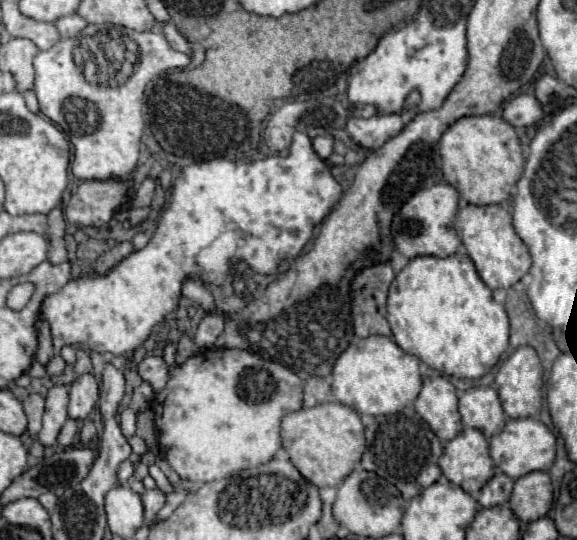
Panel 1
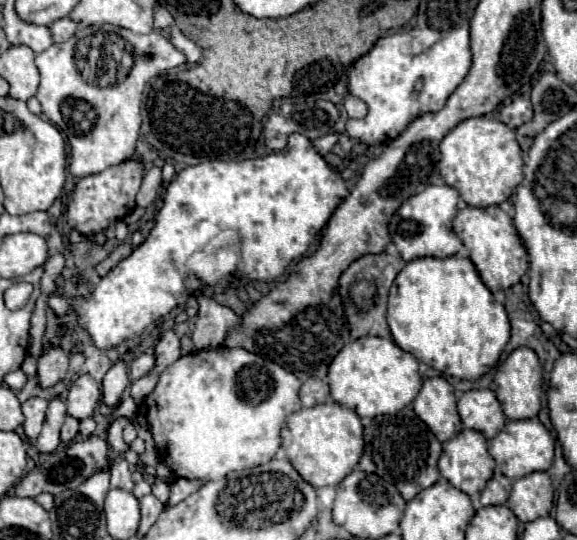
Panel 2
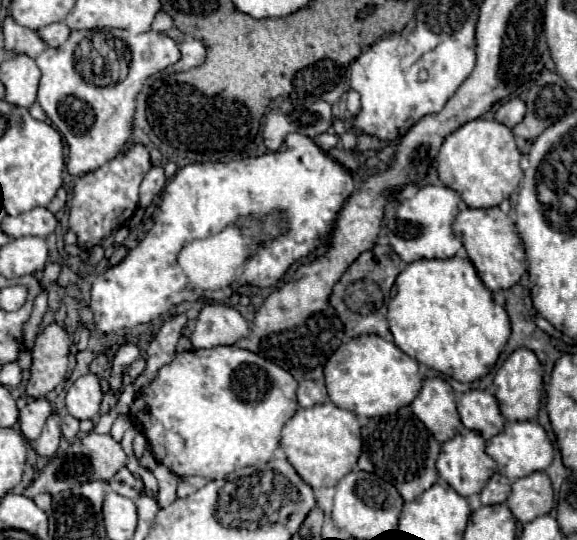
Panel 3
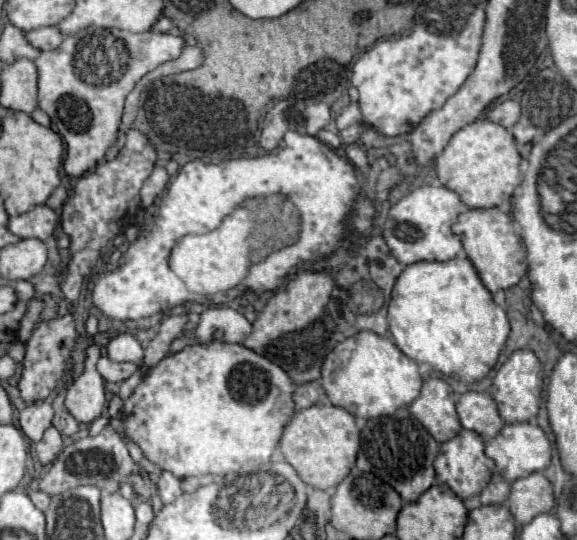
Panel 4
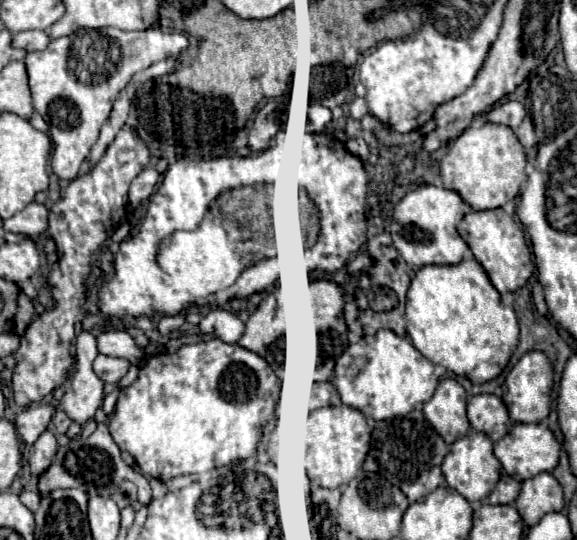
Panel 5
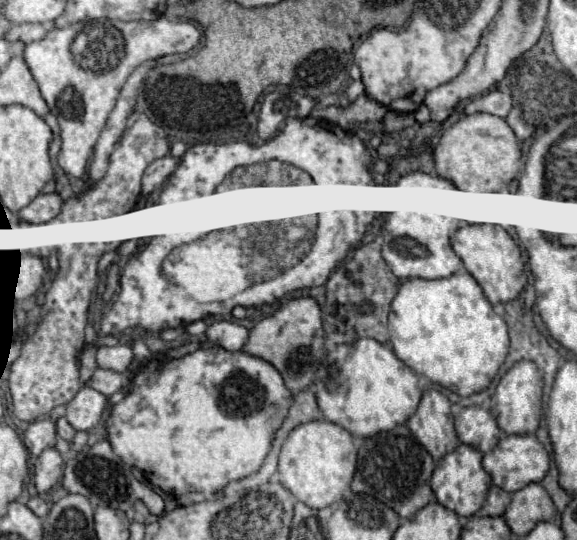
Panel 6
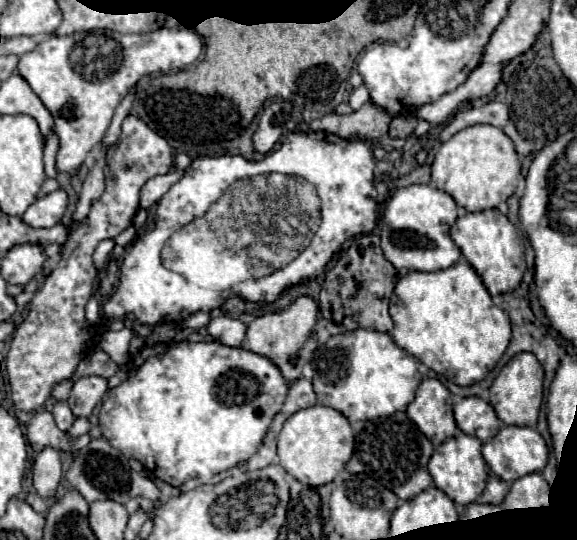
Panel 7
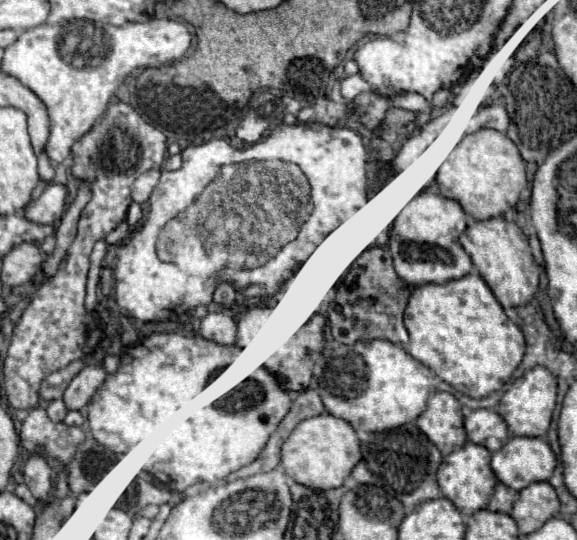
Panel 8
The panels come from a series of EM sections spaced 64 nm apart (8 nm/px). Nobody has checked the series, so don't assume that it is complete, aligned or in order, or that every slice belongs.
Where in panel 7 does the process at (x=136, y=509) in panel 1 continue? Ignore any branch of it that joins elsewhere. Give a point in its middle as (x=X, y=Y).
(x=108, y=520)

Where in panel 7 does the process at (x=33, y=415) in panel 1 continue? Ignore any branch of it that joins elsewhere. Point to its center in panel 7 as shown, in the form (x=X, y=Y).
(x=43, y=433)

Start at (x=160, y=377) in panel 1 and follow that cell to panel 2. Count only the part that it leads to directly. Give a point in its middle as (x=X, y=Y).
(x=144, y=364)

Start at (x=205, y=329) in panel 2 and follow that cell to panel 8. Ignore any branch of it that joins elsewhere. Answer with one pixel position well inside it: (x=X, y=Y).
(x=222, y=330)

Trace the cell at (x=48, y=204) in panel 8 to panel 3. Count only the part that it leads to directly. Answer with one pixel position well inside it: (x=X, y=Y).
(x=40, y=222)

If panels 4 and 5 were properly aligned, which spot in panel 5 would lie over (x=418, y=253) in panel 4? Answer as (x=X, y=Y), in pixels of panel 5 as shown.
(x=427, y=253)

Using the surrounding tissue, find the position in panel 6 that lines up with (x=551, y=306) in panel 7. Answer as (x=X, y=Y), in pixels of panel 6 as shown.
(x=551, y=316)

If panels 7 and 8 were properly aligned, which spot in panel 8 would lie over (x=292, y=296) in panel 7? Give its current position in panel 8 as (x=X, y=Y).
(x=281, y=286)

